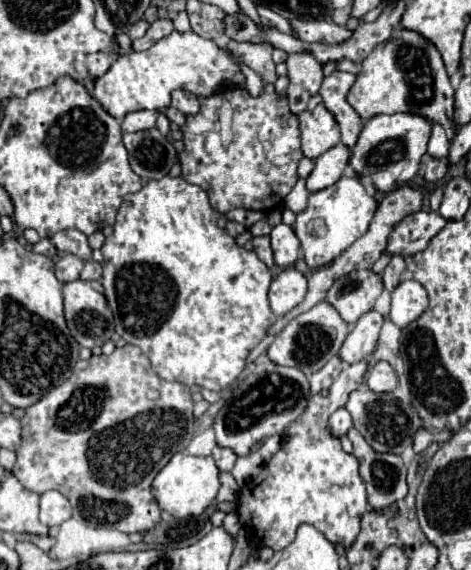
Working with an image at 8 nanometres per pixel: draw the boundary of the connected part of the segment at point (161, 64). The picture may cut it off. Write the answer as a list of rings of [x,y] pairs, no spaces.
[[[172,31],[168,37],[156,41],[146,51],[130,51],[120,55],[108,73],[96,79],[92,95],[116,119],[140,109],[164,111],[170,105],[170,93],[186,89],[196,97],[212,97],[228,89],[246,89],[246,77],[240,69],[242,57],[218,47],[212,39],[204,39],[194,31]]]

